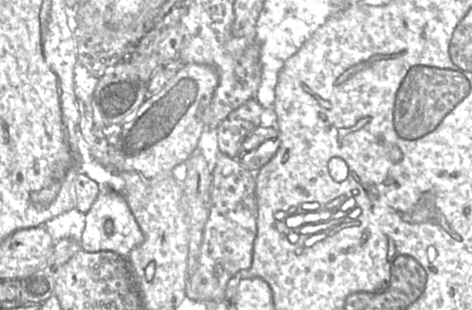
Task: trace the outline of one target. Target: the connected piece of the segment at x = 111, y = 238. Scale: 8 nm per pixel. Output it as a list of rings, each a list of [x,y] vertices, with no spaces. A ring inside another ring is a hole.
[[[100,187],[98,197],[92,204],[90,210],[86,213],[86,225],[80,241],[81,250],[91,253],[112,251],[124,258],[129,258],[131,250],[140,245],[143,241],[144,235],[123,195],[114,191],[111,187]],[[107,221],[112,221],[113,223],[113,231],[110,234],[105,231],[105,223]]]

